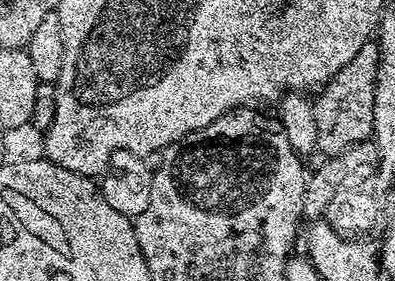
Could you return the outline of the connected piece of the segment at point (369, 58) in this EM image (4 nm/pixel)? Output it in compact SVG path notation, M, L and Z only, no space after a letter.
M371 42L360 46L356 58L344 65L317 93L313 110L318 131L317 151L327 157L337 155L354 143L370 139L372 130L372 94L376 84L378 46Z

